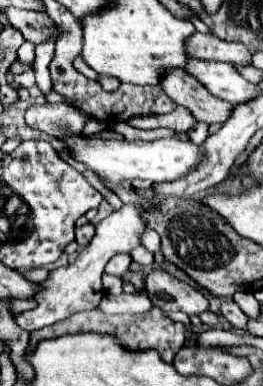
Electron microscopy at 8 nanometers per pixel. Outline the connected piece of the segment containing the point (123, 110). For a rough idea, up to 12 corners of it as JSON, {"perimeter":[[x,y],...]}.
{"perimeter":[[72,67],[50,69],[54,91],[98,121],[172,113],[160,87],[108,93]]}

